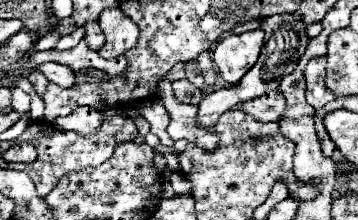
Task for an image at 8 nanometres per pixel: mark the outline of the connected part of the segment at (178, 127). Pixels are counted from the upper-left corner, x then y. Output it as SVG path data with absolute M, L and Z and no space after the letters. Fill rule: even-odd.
M162 80L158 86L158 96L162 100L162 104L166 106L168 114L170 114L170 126L166 128L168 136L172 140L196 140L202 148L214 148L216 146L216 136L212 136L210 132L204 132L202 128L196 128L192 124L196 124L196 112L198 108L194 104L180 104L174 100L172 94L172 86L170 80Z

